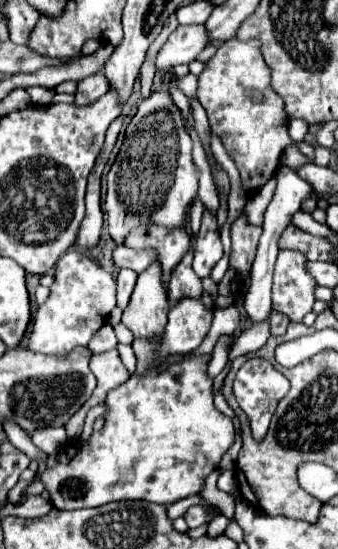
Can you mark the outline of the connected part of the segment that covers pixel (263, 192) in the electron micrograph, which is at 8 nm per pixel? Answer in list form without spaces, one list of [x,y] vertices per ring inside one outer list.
[[[273,176],[273,178],[259,190],[259,194],[255,194],[255,196],[245,204],[247,216],[251,216],[251,222],[253,222],[253,224],[263,224],[263,212],[265,212],[271,196],[273,196],[273,192],[275,192],[275,186],[277,186],[277,176]]]

